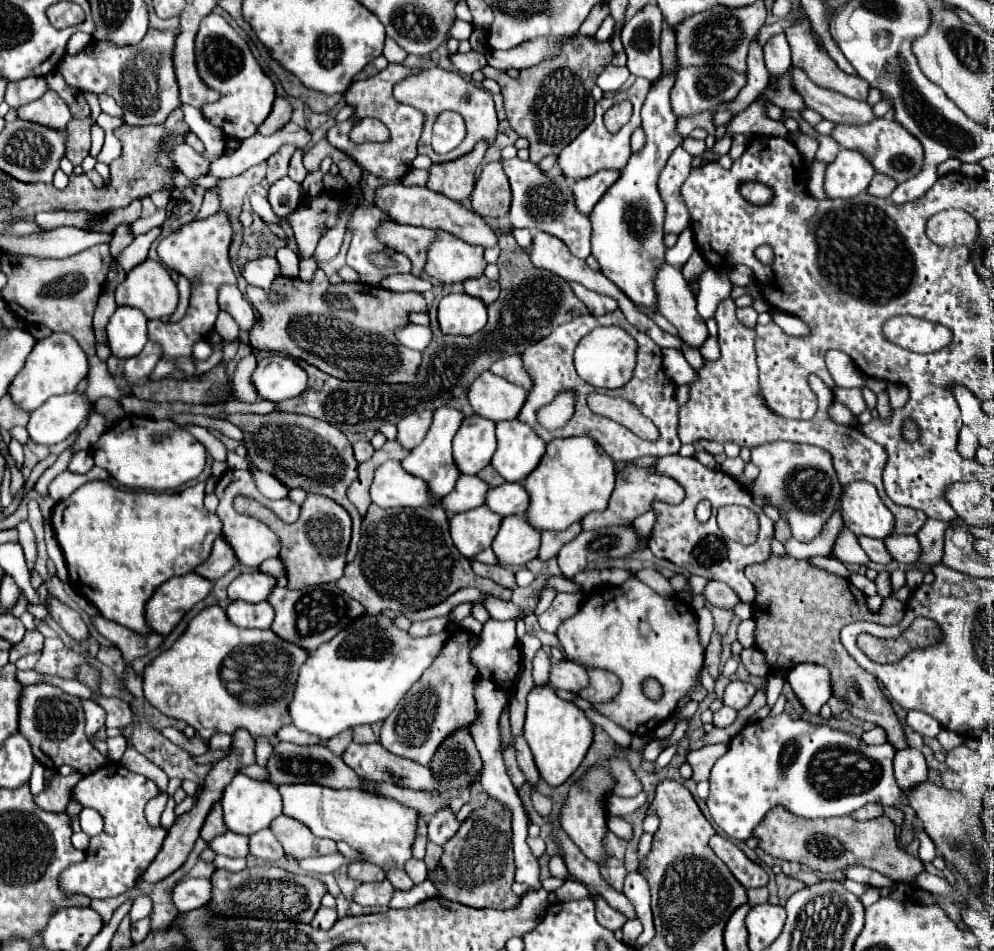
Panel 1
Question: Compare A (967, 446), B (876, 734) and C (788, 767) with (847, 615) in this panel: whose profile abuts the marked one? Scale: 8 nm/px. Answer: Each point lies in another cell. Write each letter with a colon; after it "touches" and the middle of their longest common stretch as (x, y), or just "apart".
A: apart
B: touches (883, 730)
C: touches (891, 745)

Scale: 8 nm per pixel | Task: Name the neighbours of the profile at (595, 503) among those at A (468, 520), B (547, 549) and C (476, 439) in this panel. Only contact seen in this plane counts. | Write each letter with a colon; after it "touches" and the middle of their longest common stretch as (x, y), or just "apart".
A: apart
B: touches (561, 530)
C: apart

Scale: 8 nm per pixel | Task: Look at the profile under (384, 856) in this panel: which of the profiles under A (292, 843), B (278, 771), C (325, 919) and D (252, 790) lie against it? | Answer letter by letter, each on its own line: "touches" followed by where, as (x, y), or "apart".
A: touches (309, 828)
B: touches (320, 784)
C: apart
D: touches (281, 798)

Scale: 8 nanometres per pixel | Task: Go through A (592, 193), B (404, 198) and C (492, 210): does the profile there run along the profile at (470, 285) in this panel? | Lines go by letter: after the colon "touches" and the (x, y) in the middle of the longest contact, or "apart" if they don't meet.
A: apart
B: apart
C: apart

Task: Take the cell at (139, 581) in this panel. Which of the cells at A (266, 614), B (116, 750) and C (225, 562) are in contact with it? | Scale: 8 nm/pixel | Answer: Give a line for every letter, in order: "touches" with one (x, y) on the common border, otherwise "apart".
A: apart
B: apart
C: touches (210, 553)

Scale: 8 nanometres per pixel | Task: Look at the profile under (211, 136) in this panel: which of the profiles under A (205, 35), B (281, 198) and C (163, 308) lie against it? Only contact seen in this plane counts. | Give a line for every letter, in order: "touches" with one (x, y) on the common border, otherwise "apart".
A: touches (211, 123)
B: apart
C: apart

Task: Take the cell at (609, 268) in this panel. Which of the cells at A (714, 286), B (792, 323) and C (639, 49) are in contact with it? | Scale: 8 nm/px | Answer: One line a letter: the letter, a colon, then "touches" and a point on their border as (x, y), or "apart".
A: apart
B: apart
C: touches (657, 78)

